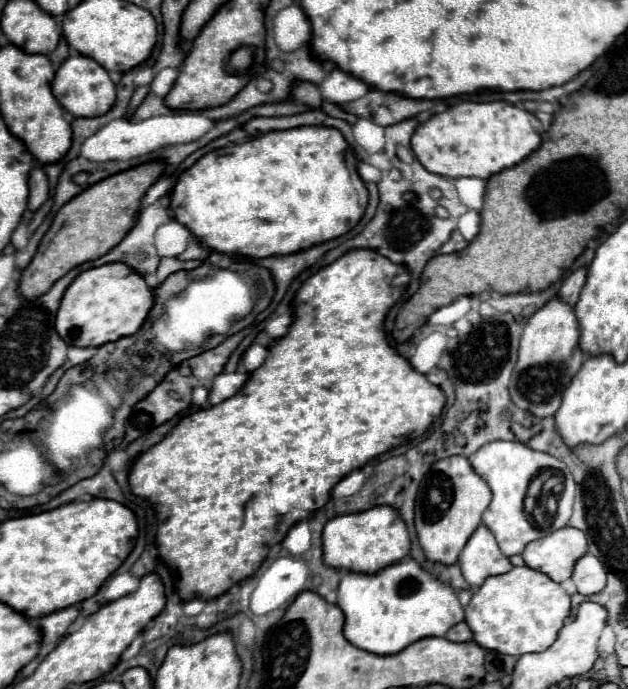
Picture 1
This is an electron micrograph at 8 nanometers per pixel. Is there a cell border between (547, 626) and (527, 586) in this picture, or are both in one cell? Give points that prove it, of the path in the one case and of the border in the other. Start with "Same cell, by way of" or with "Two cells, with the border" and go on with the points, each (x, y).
Same cell, by way of (537, 604)

